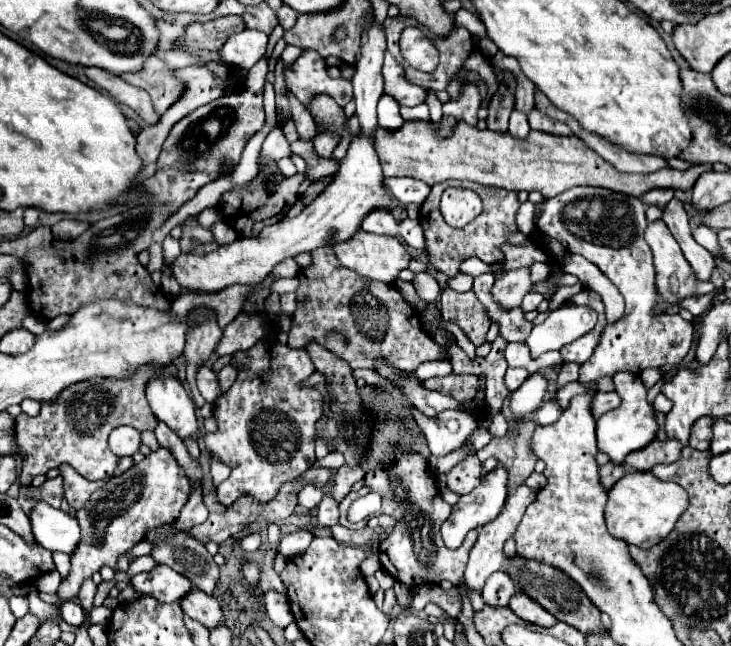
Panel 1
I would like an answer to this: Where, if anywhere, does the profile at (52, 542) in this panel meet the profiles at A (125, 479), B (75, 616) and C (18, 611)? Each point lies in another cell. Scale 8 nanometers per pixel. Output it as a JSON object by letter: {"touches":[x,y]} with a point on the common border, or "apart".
{"A":{"touches":[80,534]},"B":"apart","C":"apart"}

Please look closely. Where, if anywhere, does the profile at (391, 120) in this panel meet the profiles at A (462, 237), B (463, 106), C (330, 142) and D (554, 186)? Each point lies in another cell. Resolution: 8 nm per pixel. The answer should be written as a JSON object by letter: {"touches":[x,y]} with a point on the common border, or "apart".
{"A":"apart","B":"apart","C":"apart","D":{"touches":[394,130]}}

